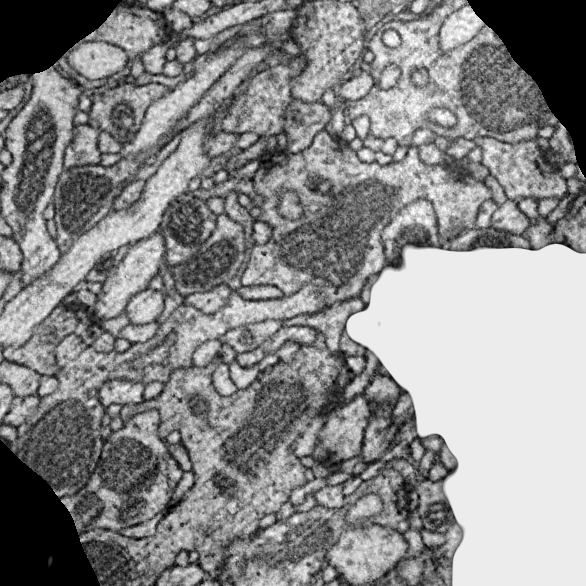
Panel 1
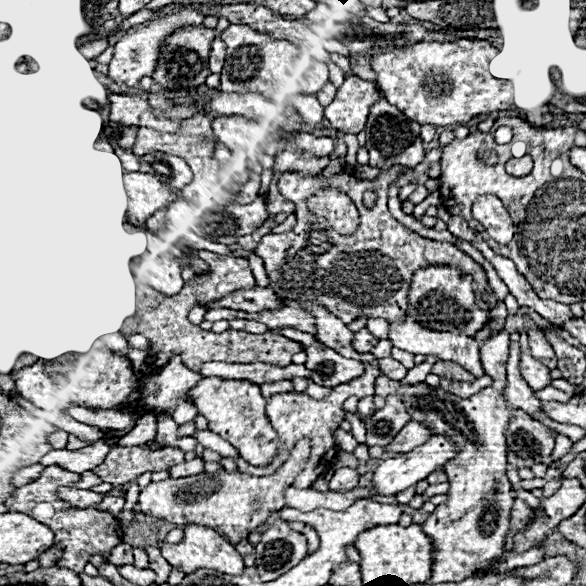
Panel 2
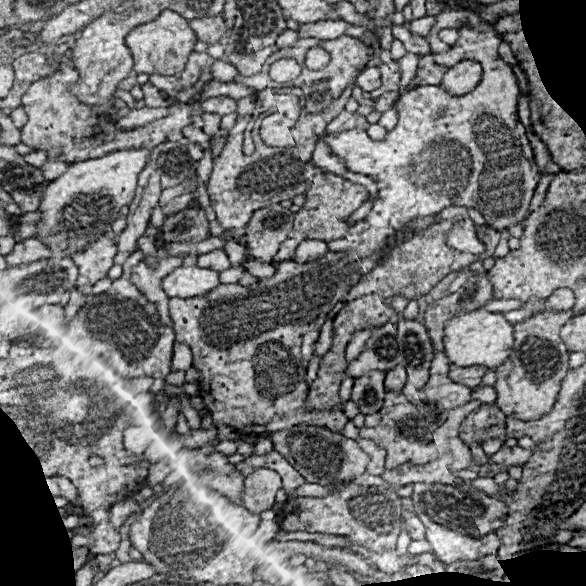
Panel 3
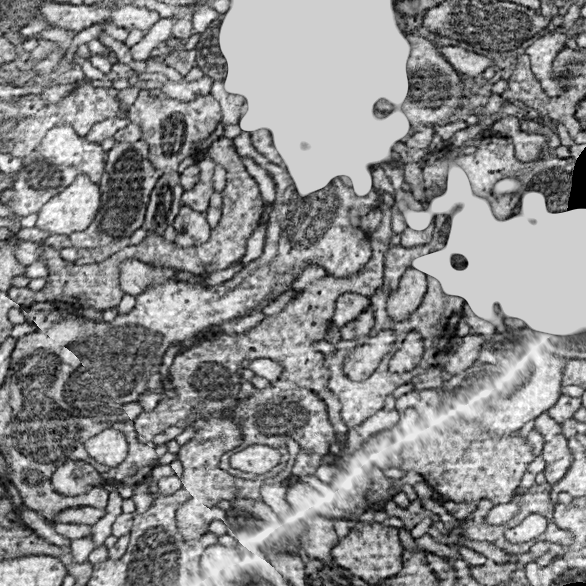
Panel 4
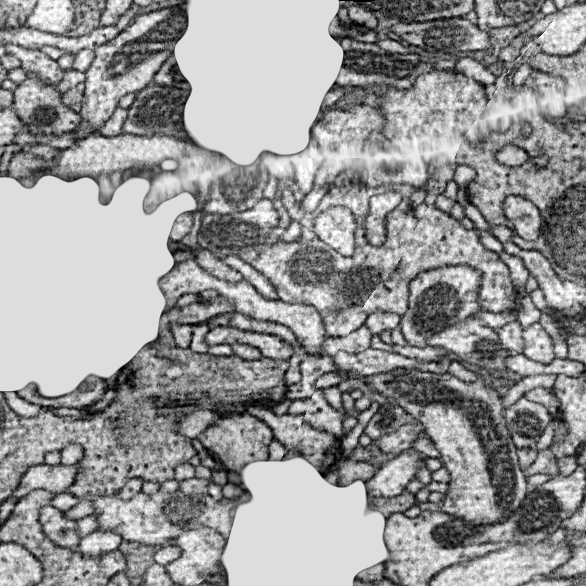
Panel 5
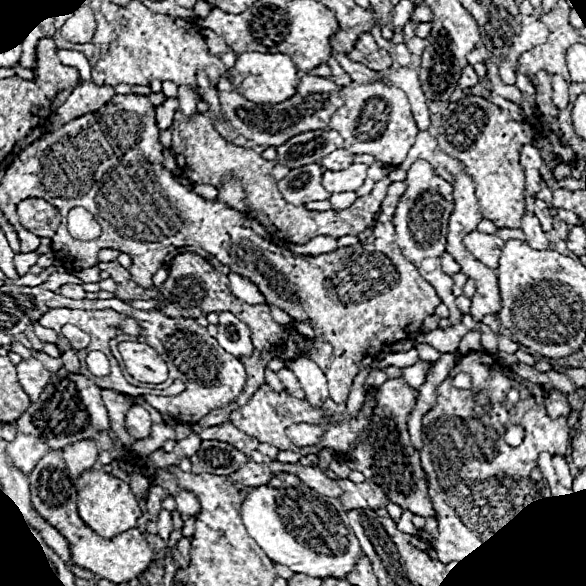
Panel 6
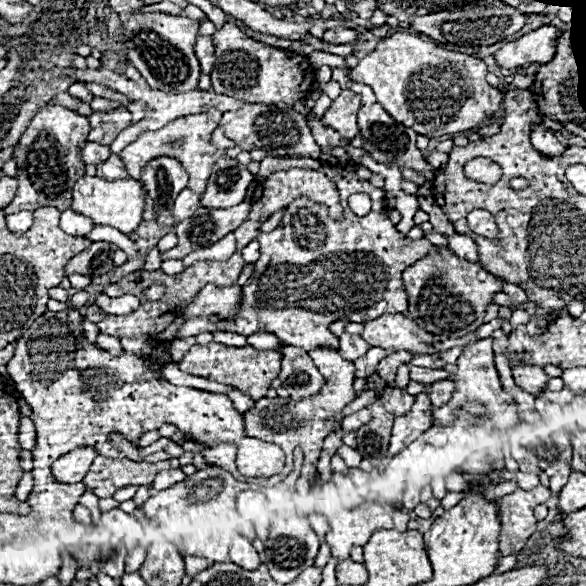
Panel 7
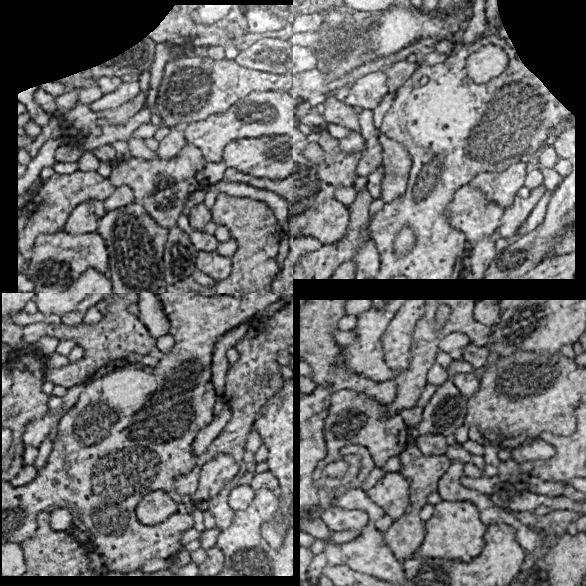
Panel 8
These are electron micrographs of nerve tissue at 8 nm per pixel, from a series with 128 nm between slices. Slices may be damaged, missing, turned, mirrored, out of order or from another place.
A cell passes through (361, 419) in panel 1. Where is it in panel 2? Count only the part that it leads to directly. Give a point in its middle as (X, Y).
(236, 410)

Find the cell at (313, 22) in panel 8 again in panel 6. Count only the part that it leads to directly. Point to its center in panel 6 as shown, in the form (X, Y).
(535, 235)

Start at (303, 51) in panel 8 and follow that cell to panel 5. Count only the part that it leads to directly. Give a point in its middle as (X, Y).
(347, 129)

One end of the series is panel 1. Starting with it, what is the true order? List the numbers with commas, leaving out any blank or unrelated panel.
1, 5, 2, 7, 3, 6, 4, 8

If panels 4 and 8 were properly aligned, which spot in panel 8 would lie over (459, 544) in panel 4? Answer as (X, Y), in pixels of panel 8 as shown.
(545, 491)

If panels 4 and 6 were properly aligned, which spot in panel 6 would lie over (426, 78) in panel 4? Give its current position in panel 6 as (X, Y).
(555, 305)

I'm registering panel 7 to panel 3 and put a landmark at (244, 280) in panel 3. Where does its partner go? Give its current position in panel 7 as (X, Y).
(328, 319)

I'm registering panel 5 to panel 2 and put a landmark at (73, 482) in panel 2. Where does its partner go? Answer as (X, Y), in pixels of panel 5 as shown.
(66, 506)

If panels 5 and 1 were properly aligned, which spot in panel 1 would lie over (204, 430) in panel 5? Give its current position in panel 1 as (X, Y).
(294, 446)

